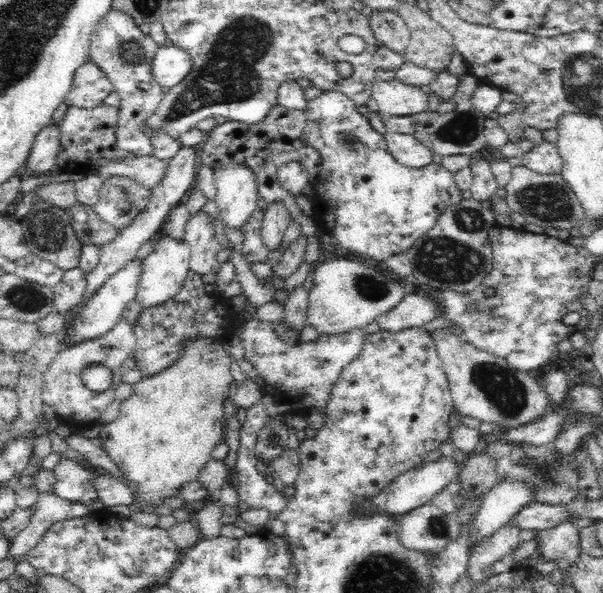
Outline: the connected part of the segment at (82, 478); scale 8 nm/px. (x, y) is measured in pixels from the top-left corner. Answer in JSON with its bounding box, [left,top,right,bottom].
[53,459,98,506]

